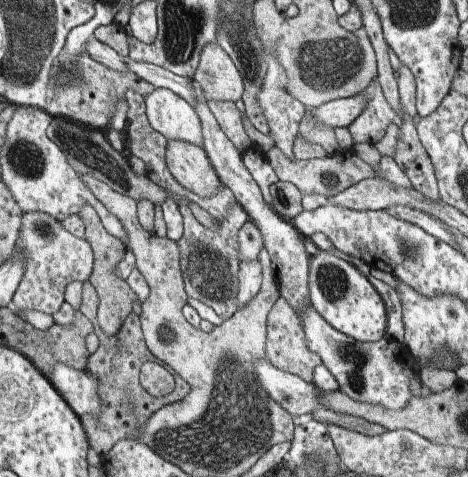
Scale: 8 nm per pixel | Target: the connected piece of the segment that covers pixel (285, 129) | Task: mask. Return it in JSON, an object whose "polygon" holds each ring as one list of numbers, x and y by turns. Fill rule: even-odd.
{"polygon":[[272,50,267,58,266,75,264,76,261,91,257,95,257,101,262,110,262,114,268,122,271,133,274,135,275,146,289,158,295,158,293,154,293,143,298,132,304,130,305,126,302,122,303,116,307,113,307,107,296,98,292,98,286,92,288,77,286,70,280,64,276,56,276,50]]}

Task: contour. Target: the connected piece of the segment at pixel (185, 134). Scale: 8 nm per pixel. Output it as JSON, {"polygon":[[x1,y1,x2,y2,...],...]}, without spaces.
{"polygon":[[154,89,145,96,145,112,150,126,167,140,204,146,202,124,196,110,170,89]]}

